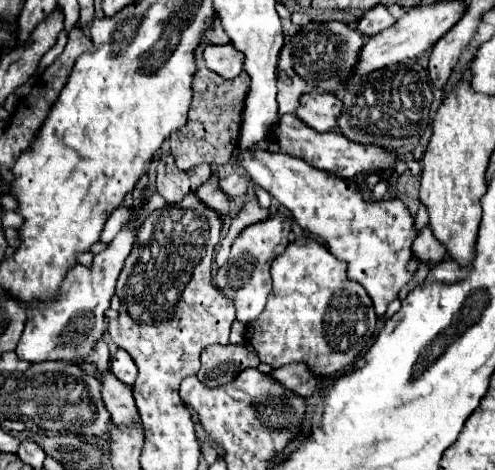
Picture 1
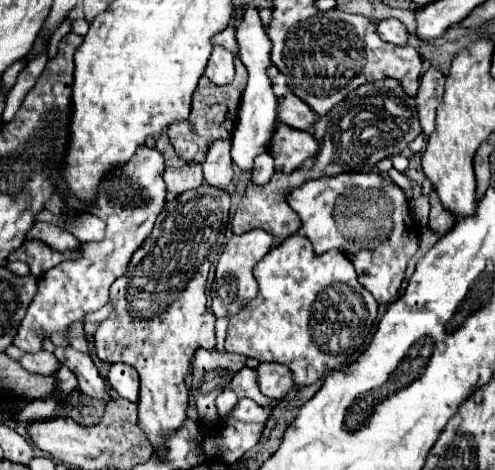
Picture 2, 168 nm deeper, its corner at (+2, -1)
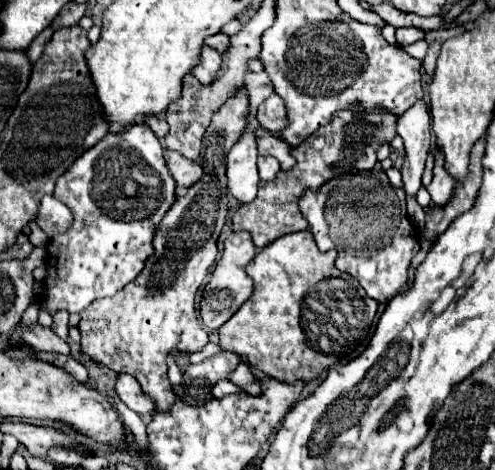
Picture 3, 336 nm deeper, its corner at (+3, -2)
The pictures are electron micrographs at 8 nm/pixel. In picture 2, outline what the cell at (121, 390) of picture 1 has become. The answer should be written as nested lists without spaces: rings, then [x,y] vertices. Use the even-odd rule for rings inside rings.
[[[71,347],[69,349],[57,349],[55,355],[57,355],[57,359],[63,359],[63,363],[71,371],[75,371],[77,381],[79,381],[79,389],[85,395],[89,395],[93,399],[113,399],[109,395],[109,391],[107,391],[105,379],[99,375],[97,365],[89,355],[79,353],[79,351],[71,349]]]

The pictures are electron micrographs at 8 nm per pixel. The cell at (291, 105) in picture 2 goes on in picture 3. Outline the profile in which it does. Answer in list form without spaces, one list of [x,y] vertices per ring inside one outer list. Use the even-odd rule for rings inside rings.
[[[272,94],[270,98],[266,98],[256,112],[256,120],[262,128],[268,128],[270,132],[280,132],[282,128],[286,128],[288,120],[286,120],[286,110],[284,110],[284,102],[278,94]]]

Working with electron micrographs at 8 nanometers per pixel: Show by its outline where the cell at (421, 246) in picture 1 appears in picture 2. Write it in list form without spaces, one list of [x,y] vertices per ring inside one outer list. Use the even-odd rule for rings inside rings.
[[[435,191],[429,195],[429,201],[431,201],[431,213],[429,213],[429,229],[437,235],[445,235],[449,229],[453,229],[455,221],[453,221],[453,215],[447,213],[443,207],[441,207],[441,201],[439,197],[435,195]]]

